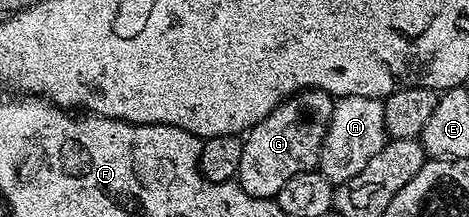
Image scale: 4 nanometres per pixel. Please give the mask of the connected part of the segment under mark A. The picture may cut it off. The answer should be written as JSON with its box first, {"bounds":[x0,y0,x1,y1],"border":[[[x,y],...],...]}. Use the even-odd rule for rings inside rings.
{"bounds":[317,96,388,185],"border":[[[341,96],[334,104],[334,112],[322,142],[322,153],[318,156],[317,170],[333,185],[356,177],[388,141],[384,125],[384,102],[372,97]]]}

